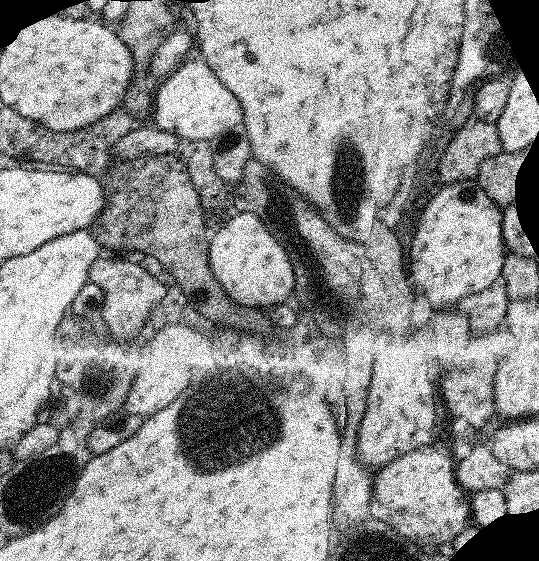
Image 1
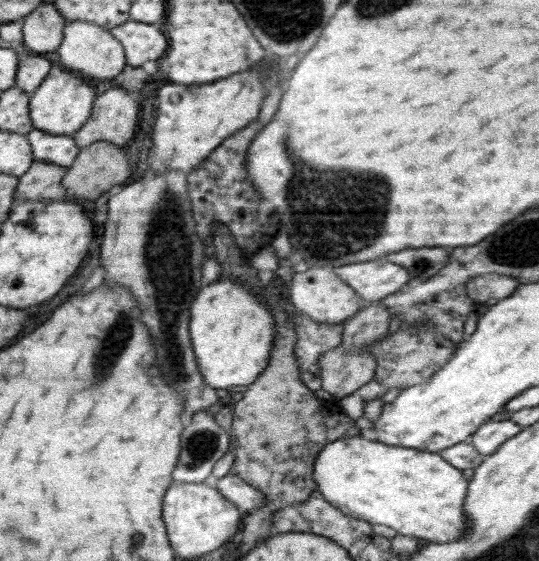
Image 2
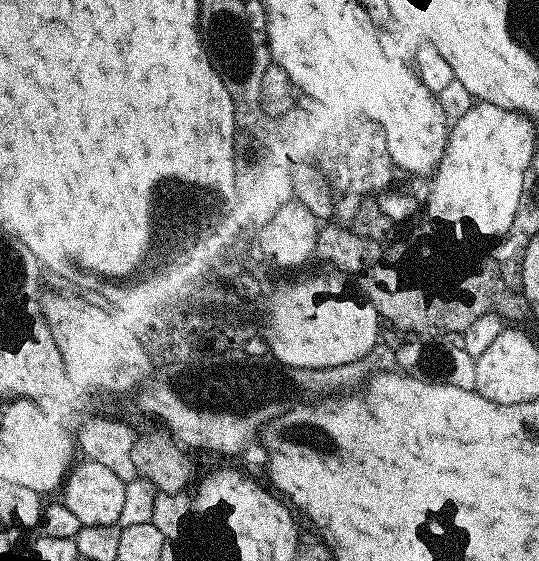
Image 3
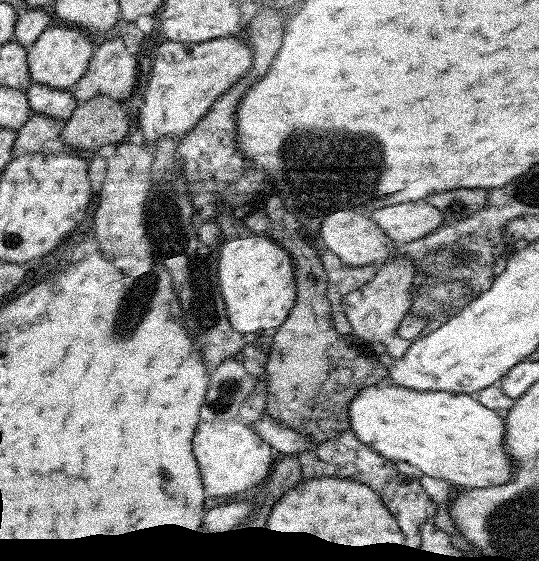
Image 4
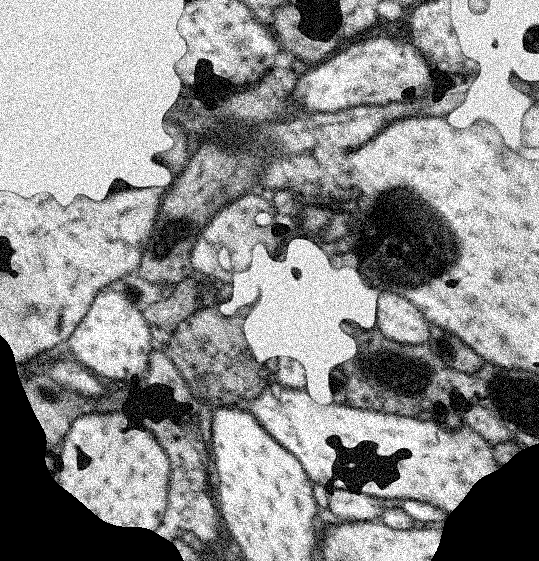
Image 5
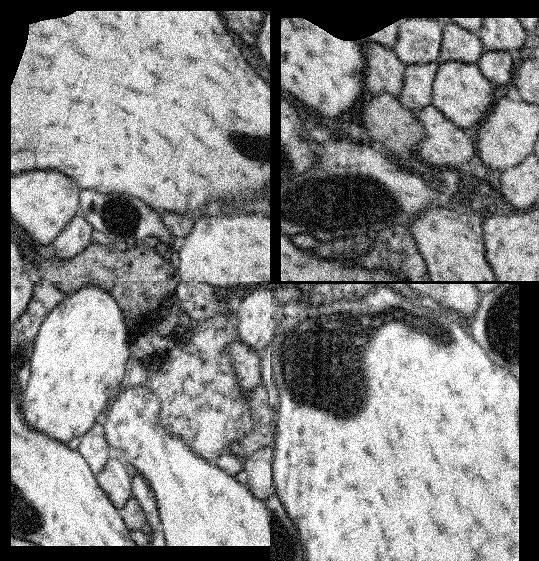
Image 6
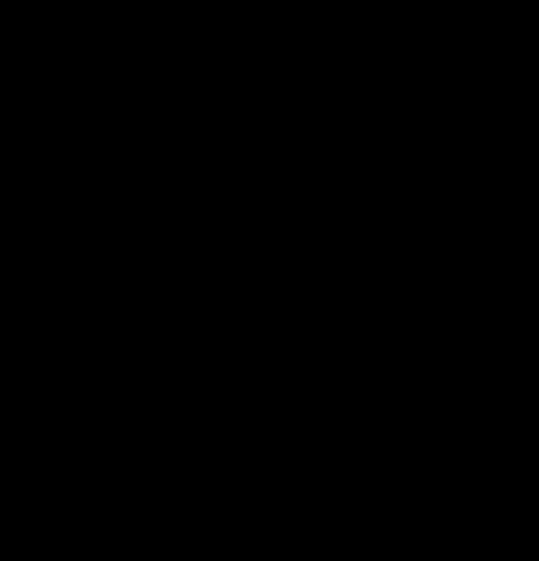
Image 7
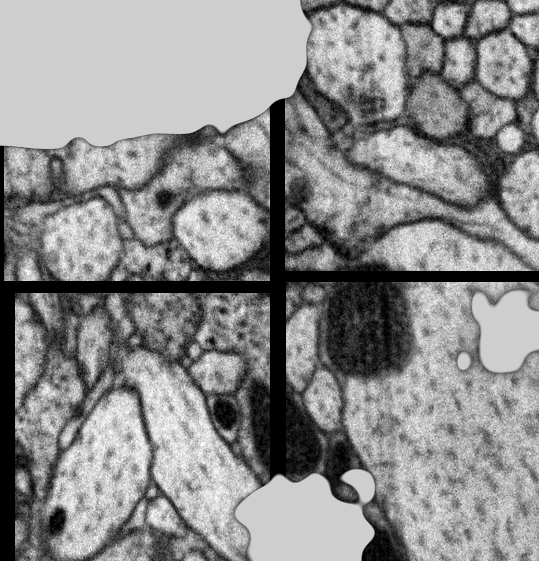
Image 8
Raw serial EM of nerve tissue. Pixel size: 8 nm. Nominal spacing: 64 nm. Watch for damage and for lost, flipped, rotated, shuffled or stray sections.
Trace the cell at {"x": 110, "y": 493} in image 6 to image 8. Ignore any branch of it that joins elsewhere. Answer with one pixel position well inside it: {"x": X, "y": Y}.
{"x": 160, "y": 515}

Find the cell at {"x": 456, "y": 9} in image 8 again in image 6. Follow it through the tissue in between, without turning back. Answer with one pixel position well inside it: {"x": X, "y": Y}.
{"x": 417, "y": 39}

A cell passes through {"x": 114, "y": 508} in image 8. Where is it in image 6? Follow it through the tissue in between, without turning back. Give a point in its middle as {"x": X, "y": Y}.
{"x": 78, "y": 360}

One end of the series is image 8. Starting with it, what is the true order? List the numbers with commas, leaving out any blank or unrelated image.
8, 5, 1, 4, 2, 3, 6

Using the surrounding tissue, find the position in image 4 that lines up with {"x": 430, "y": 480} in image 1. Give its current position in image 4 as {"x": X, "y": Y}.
{"x": 185, "y": 8}

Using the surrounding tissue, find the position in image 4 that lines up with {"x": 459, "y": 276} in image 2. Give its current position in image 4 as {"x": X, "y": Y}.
{"x": 489, "y": 218}

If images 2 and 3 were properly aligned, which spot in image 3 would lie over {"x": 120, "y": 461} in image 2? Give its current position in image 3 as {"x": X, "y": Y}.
{"x": 448, "y": 444}

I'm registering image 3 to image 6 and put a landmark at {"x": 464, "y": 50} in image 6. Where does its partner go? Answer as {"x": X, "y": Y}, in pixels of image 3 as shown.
{"x": 97, "y": 540}

